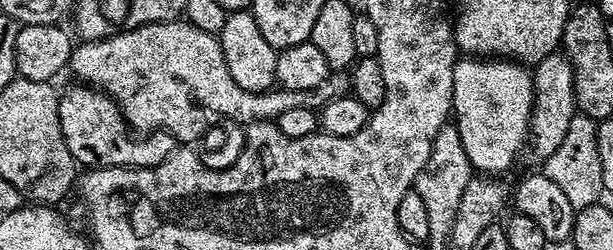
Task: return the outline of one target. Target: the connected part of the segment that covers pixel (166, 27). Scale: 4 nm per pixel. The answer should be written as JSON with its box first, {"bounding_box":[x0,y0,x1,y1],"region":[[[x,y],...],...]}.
{"bounding_box":[68,19,349,144],"region":[[[181,19],[166,23],[146,23],[106,39],[81,41],[78,44],[69,53],[68,68],[71,68],[79,83],[105,92],[118,105],[127,125],[136,132],[138,130],[139,135],[147,136],[163,131],[182,144],[197,143],[212,125],[222,120],[251,124],[278,120],[278,117],[302,107],[320,110],[326,103],[345,95],[349,89],[347,75],[332,72],[313,89],[298,91],[276,88],[264,93],[243,90],[232,80],[217,35],[202,31]]]}

